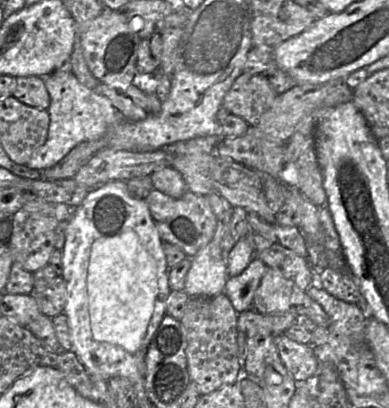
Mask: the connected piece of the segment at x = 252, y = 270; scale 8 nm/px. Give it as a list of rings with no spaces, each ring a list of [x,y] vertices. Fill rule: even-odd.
[[[254,257],[242,273],[228,277],[224,293],[237,313],[252,308],[255,292],[267,268],[263,261]]]

